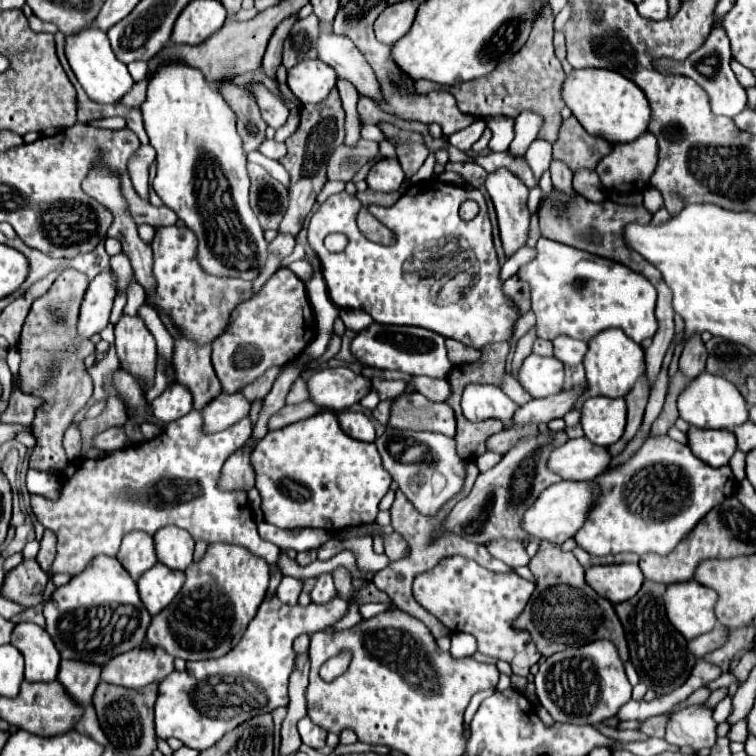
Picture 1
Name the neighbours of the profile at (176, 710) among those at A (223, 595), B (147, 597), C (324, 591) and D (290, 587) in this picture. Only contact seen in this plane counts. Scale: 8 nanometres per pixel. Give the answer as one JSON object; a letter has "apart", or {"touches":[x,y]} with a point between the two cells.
{"A":{"touches":[237,642]},"B":"apart","C":{"touches":[325,602]},"D":{"touches":[285,602]}}

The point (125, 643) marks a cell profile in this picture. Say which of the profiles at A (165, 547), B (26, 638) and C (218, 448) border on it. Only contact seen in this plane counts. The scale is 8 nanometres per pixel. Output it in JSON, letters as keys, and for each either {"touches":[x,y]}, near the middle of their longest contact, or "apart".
{"A":"apart","B":{"touches":[53,642]},"C":{"touches":[91,562]}}

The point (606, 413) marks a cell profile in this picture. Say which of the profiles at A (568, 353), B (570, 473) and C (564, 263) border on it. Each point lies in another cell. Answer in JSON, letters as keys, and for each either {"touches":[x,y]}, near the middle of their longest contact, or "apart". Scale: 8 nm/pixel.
{"A":"apart","B":{"touches":[595,443]},"C":"apart"}

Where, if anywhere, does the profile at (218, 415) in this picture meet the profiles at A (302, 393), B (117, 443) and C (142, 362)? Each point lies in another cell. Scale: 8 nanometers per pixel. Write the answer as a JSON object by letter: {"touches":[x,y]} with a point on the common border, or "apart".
{"A":"apart","B":"apart","C":"apart"}

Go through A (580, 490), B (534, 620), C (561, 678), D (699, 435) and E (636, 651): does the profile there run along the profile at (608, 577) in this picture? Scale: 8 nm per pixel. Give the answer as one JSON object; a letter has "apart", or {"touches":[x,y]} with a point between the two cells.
{"A":"apart","B":{"touches":[595,590]},"C":"apart","D":"apart","E":{"touches":[632,595]}}

